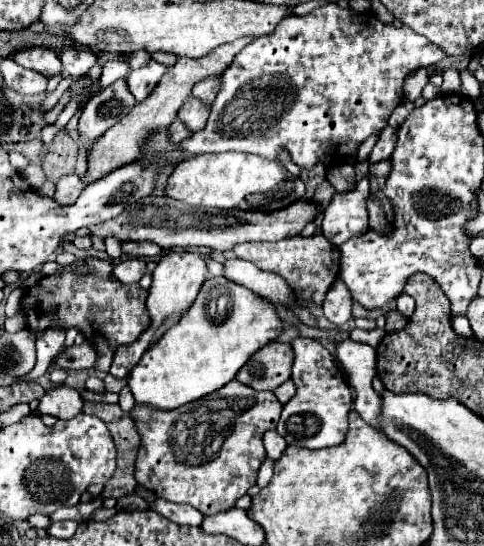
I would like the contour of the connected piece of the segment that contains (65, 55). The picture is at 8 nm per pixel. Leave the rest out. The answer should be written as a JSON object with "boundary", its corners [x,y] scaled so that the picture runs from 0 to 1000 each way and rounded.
{"boundary":[[[143,79],[143,86],[130,86],[122,97],[122,108],[130,115],[130,130],[147,141],[171,141],[200,112],[192,93],[159,90],[155,79]]]}

